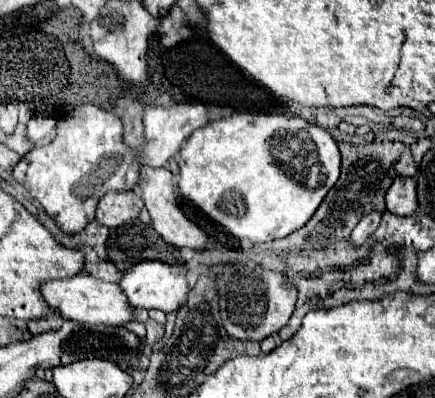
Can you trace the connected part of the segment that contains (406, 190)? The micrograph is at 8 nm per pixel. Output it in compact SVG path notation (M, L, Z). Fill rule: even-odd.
M397 176L385 196L387 210L397 216L411 216L417 208L417 184L413 178Z

